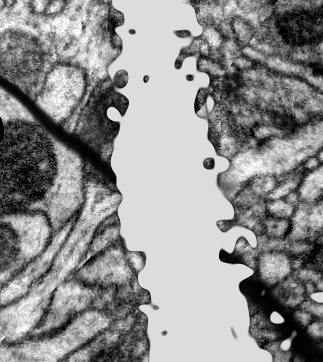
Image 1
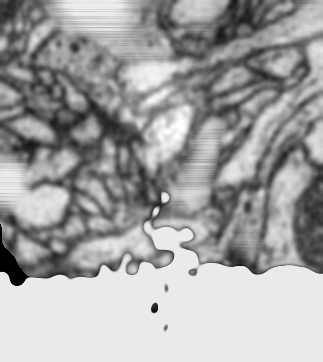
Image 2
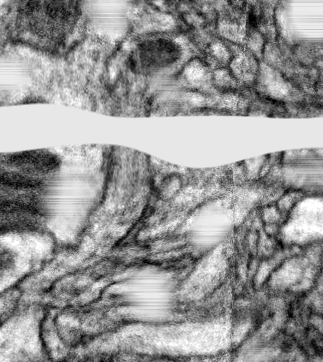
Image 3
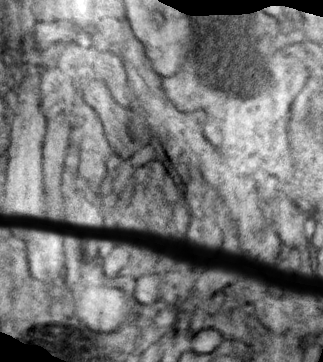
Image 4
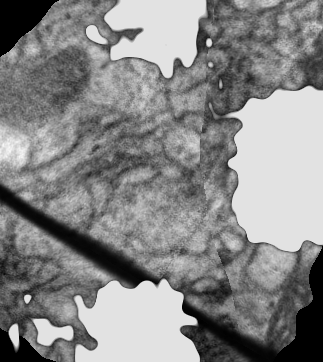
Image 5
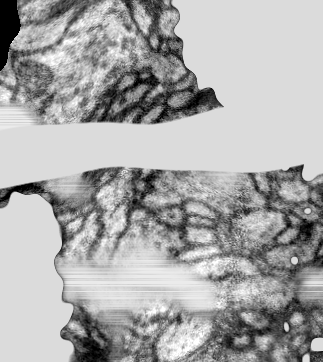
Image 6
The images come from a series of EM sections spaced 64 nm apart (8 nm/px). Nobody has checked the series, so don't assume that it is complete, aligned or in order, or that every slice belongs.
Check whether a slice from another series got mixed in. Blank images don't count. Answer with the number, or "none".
none

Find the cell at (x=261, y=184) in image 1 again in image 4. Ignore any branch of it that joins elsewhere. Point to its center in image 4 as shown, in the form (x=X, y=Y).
(x=118, y=259)

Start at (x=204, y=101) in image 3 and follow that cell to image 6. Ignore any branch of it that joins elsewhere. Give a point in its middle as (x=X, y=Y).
(x=63, y=85)

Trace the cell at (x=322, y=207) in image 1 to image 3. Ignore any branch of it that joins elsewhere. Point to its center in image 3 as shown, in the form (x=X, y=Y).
(x=295, y=276)

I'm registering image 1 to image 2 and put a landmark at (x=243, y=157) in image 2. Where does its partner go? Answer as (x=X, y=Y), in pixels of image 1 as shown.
(x=103, y=209)

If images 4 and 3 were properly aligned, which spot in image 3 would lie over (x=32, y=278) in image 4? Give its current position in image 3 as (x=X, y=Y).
(x=315, y=285)

